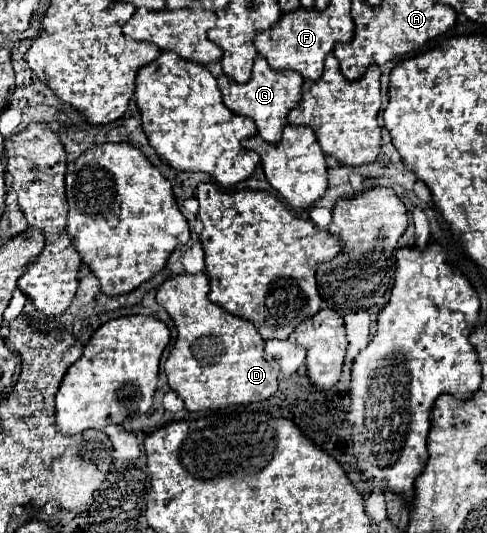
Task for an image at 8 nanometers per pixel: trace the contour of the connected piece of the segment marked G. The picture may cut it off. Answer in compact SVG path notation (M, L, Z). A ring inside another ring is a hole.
M257 55L253 65L253 77L245 85L239 85L225 75L219 77L219 89L223 93L225 107L241 117L253 119L259 135L271 145L277 145L281 141L283 129L287 125L287 111L291 111L291 107L297 107L301 103L301 85L303 85L301 75L297 75L295 71L283 71L283 73L273 71L261 55Z

